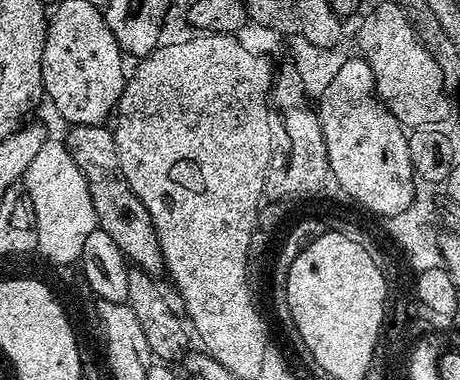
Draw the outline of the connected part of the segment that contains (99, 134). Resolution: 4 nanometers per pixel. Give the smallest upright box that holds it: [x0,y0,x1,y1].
[63,125,164,275]

